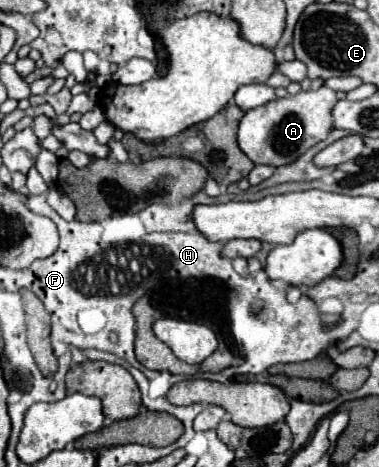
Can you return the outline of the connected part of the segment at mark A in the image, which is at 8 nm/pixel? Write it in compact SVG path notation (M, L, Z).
M327 86L267 102L265 106L245 112L239 124L237 144L243 150L243 154L255 164L267 164L273 168L291 164L311 146L327 138L329 130L333 128L331 110L335 104L337 104L335 90Z

